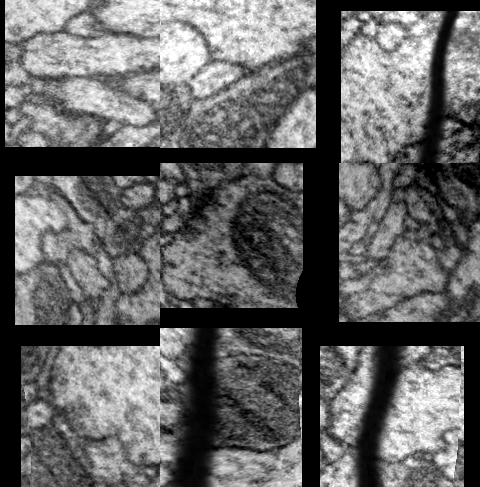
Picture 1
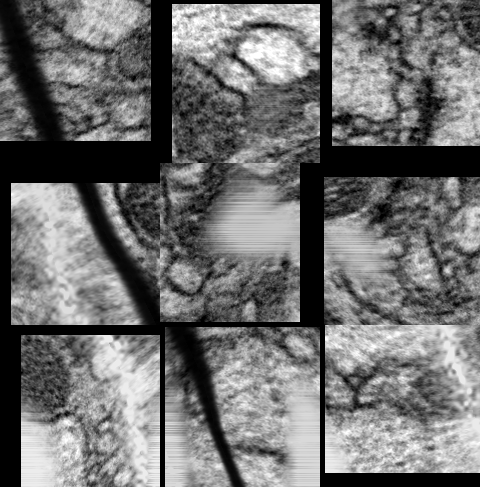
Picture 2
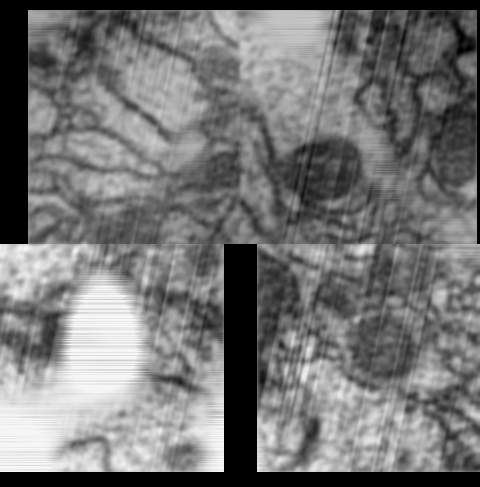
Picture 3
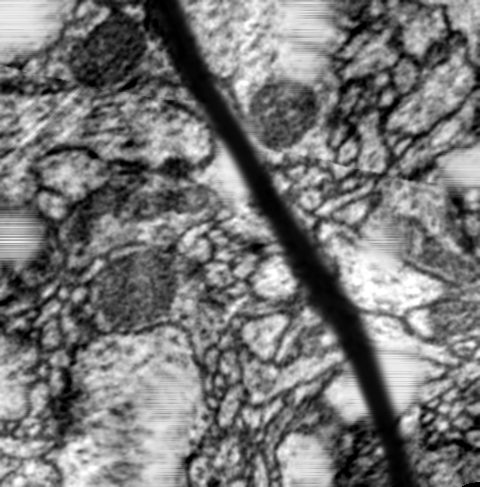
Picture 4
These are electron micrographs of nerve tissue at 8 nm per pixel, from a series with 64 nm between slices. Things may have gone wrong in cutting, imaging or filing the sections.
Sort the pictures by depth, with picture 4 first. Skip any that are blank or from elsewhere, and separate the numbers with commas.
4, 2, 1, 3

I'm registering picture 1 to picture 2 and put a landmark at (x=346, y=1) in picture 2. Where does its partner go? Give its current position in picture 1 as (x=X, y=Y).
(x=225, y=195)

